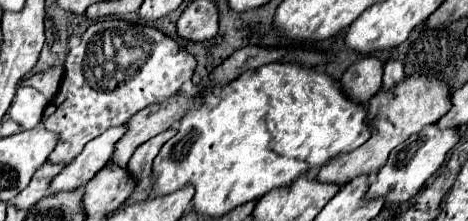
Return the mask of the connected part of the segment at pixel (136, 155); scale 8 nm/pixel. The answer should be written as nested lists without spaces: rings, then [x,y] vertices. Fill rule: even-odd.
[[[169,128],[169,130],[153,136],[151,140],[147,140],[145,144],[141,144],[141,146],[133,152],[133,156],[131,156],[129,164],[127,164],[127,172],[131,174],[131,178],[135,178],[137,184],[141,184],[145,178],[149,178],[149,174],[151,174],[151,164],[153,164],[155,156],[159,154],[159,148],[161,148],[173,134],[175,134],[175,130]]]

